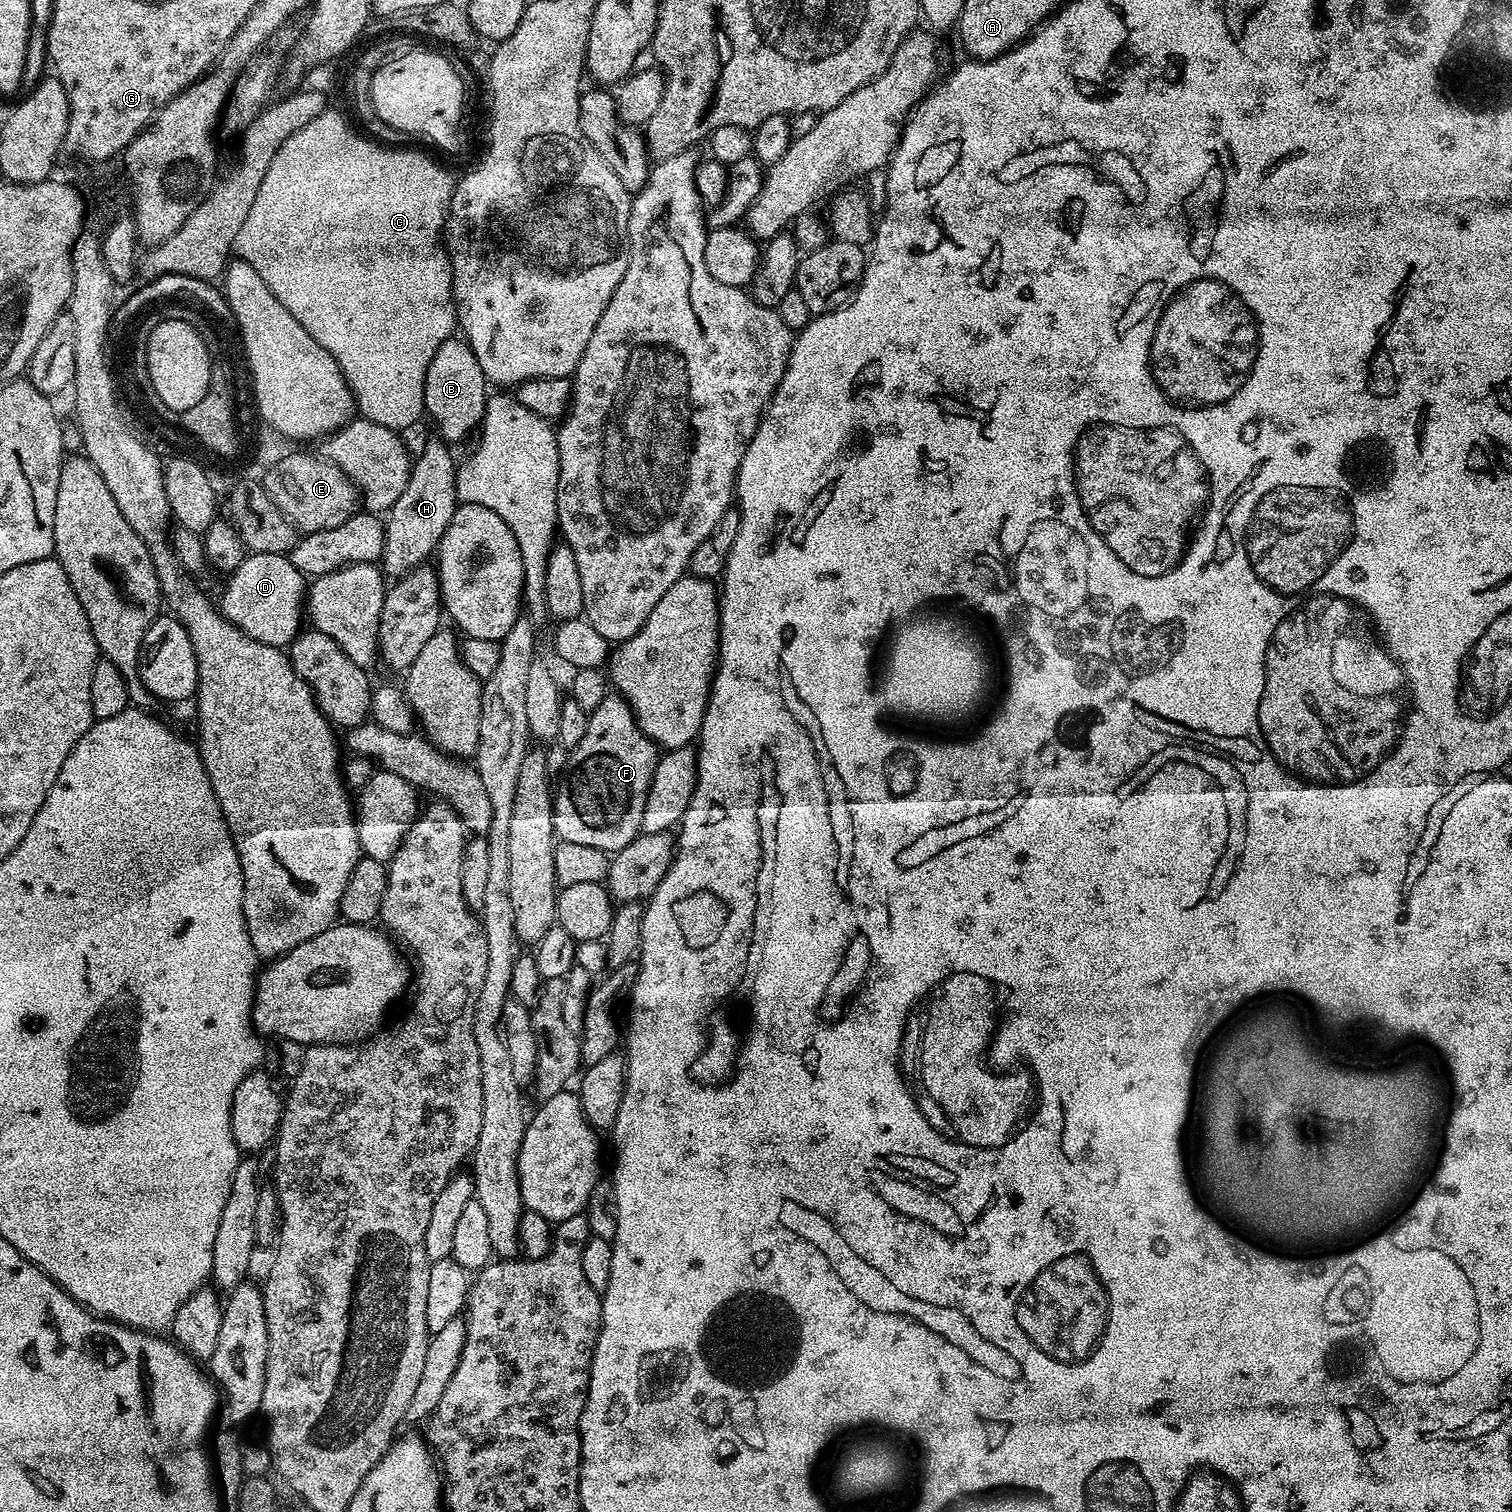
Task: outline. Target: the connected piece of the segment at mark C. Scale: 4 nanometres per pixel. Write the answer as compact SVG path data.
M325 110L318 118L314 118L314 122L302 126L302 130L294 133L278 150L278 154L274 154L274 162L270 162L270 170L266 170L266 178L262 178L262 186L258 186L258 198L254 198L250 214L246 214L246 222L242 222L242 226L236 229L235 255L258 272L274 298L278 298L278 302L282 302L282 306L286 306L286 310L290 310L290 314L298 318L302 327L335 358L352 389L359 415L370 422L378 422L378 426L405 430L404 428L418 423L420 416L422 420L425 415L426 370L430 370L430 361L434 359L434 354L438 354L438 346L453 339L458 328L456 303L452 297L452 257L442 239L448 207L452 201L454 176L442 165L435 164L430 157L423 156L423 151L409 150L404 146L385 146L367 135L364 136L359 136L332 110Z

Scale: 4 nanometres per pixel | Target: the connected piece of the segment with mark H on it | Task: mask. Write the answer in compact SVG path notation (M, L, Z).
M438 436L428 439L419 456L413 459L406 490L389 509L384 529L383 554L380 564L390 578L404 576L412 568L423 565L437 551L442 534L458 507L456 498L457 463L451 447Z

